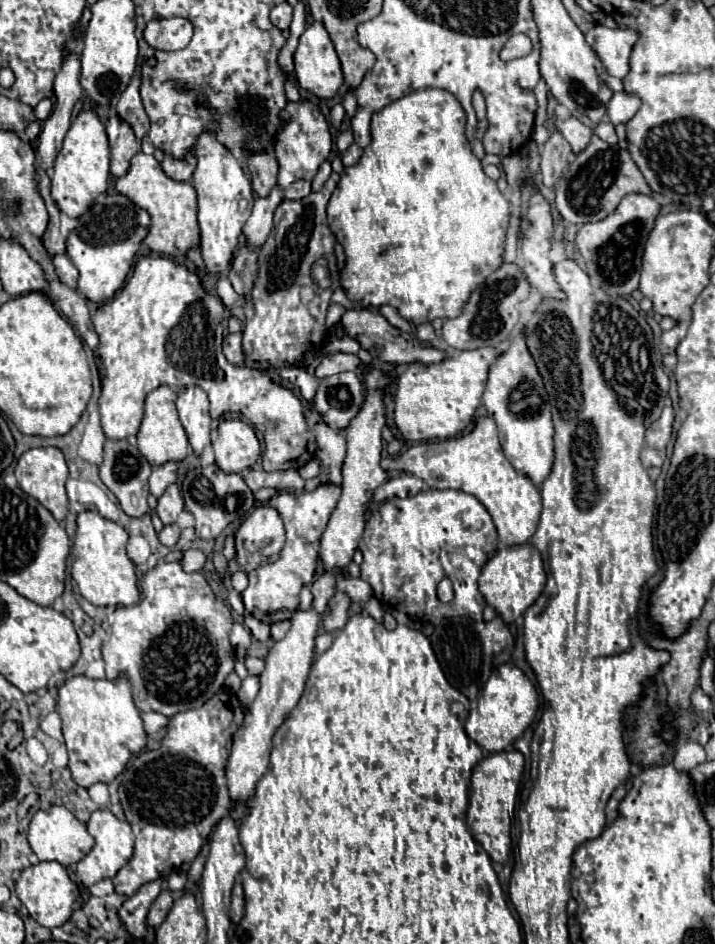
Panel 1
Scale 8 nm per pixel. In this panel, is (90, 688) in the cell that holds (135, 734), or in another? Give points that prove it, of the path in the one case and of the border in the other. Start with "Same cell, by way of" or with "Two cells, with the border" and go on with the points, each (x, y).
Same cell, by way of (91, 692)

